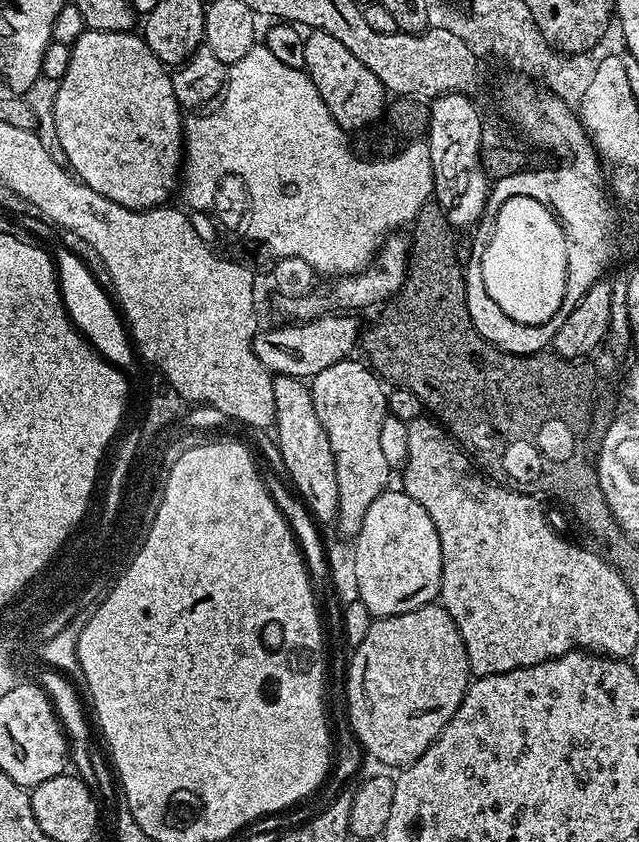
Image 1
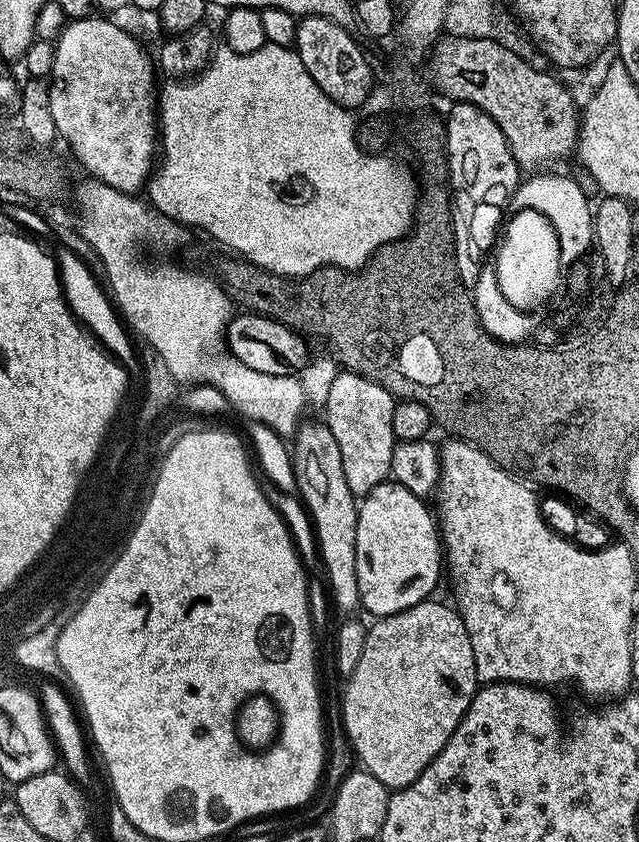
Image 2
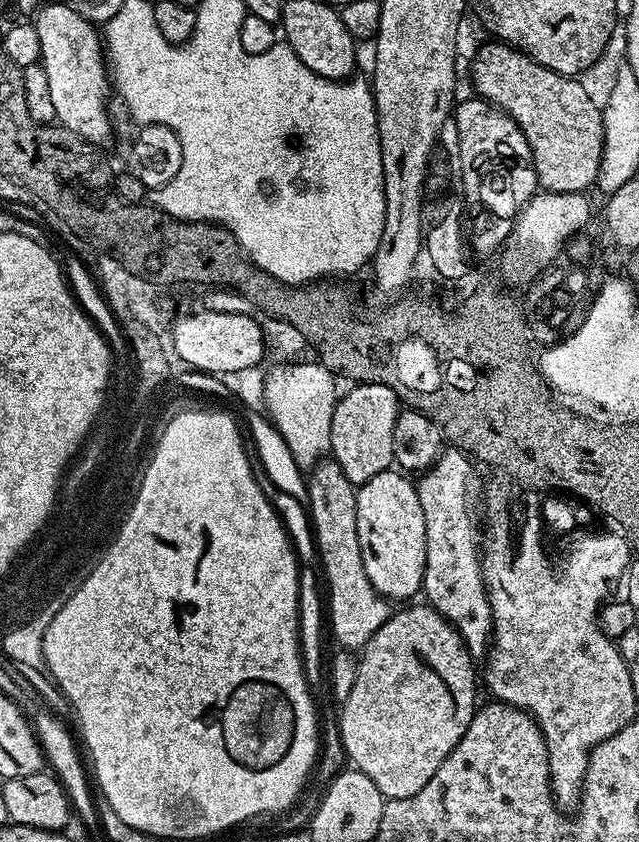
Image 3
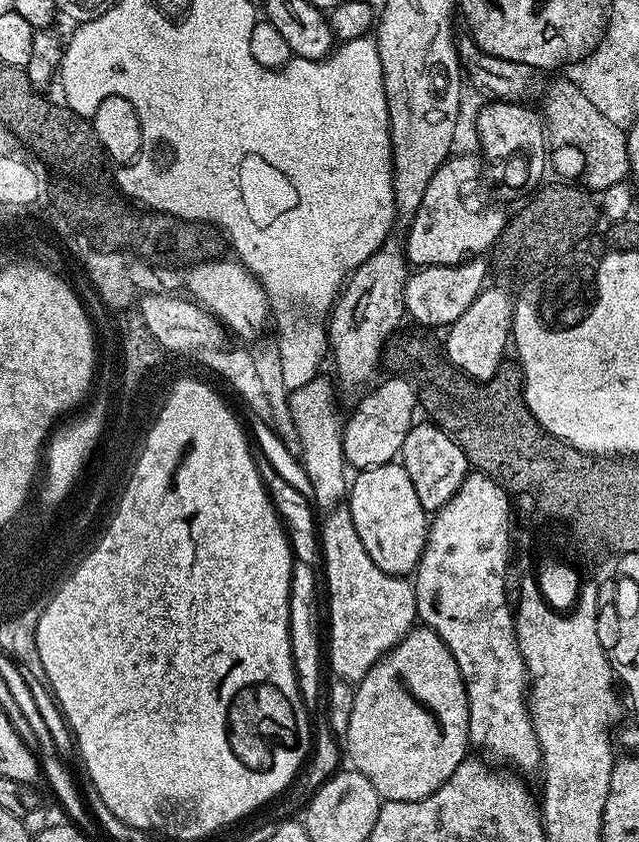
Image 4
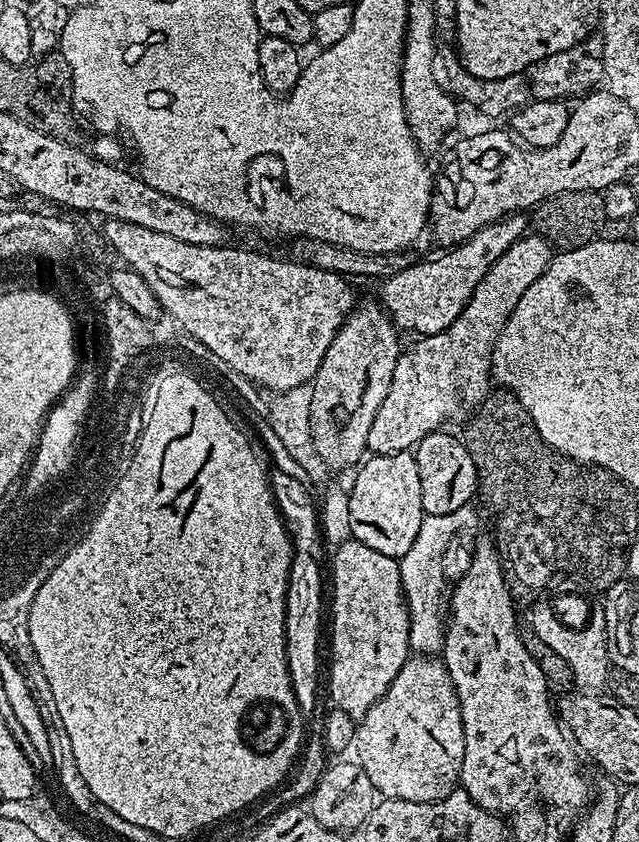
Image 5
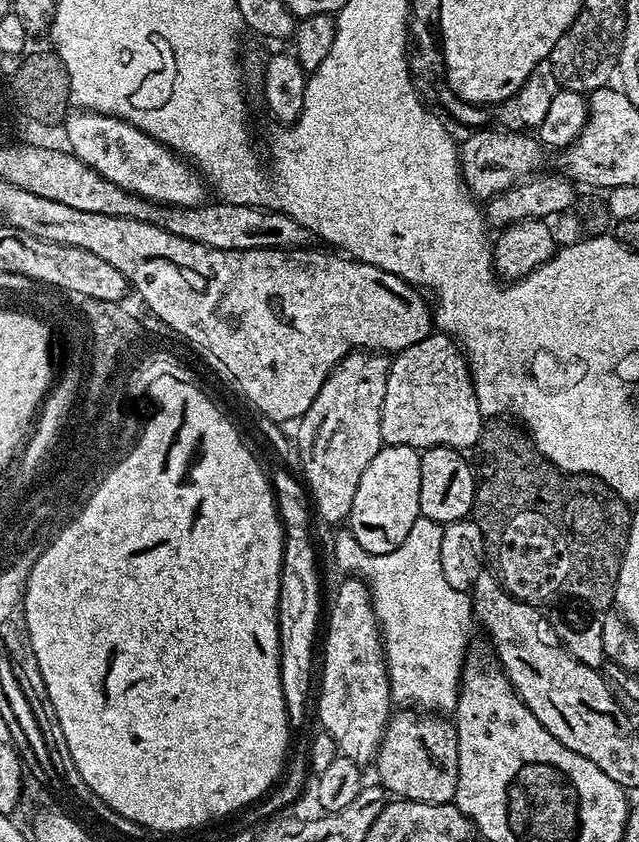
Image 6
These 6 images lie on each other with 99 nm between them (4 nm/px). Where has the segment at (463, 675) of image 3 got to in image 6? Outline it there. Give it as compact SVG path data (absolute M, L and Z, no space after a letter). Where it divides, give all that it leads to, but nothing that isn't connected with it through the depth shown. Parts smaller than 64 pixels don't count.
M400 710L389 719L384 729L384 739L380 741L380 751L376 753L374 769L380 775L379 783L393 797L417 800L423 804L450 804L456 799L458 786L458 738L456 726L451 719L440 714L425 714L420 710Z

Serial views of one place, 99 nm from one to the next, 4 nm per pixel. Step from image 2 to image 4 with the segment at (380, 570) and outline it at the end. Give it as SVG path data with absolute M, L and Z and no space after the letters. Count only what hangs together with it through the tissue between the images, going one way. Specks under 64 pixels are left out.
M393 462L365 468L355 473L346 496L346 506L352 515L354 530L366 546L366 554L374 558L374 566L388 576L407 577L417 571L424 547L428 544L429 513L425 512L418 494L414 494L414 482L406 474L403 464Z

